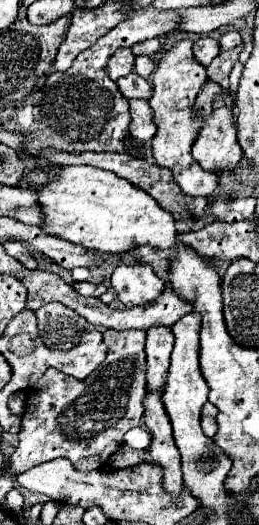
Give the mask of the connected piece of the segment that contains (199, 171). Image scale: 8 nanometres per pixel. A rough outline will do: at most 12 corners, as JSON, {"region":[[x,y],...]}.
{"region":[[178,41],[152,73],[156,163],[186,195],[220,183],[190,155],[206,69]]}

